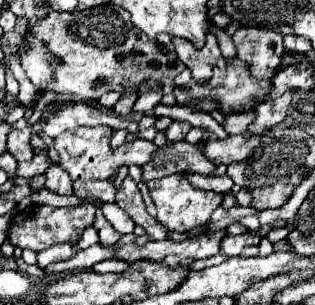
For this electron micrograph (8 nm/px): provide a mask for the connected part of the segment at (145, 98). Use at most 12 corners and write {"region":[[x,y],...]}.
{"region":[[140,94],[134,112],[152,112],[160,104],[162,94]]}

